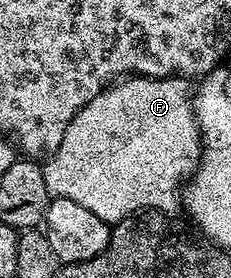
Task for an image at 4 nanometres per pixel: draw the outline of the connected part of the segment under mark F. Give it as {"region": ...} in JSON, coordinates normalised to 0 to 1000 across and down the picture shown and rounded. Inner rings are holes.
{"region":[[[550,273],[515,288],[468,320],[446,320],[398,371],[364,381],[338,410],[294,442],[294,471],[277,471],[277,500],[260,500],[260,529],[212,565],[190,594],[190,658],[208,658],[208,687],[221,712],[303,709],[329,730],[351,730],[368,752],[398,759],[398,773],[433,773],[463,802],[506,802],[545,781],[576,781],[619,759],[680,759],[723,773],[749,770],[749,752],[775,748],[788,687],[823,633],[840,626],[840,604],[874,576],[874,486],[857,475],[857,432],[840,421],[831,374],[831,320],[792,281],[779,277],[606,277]]]}

